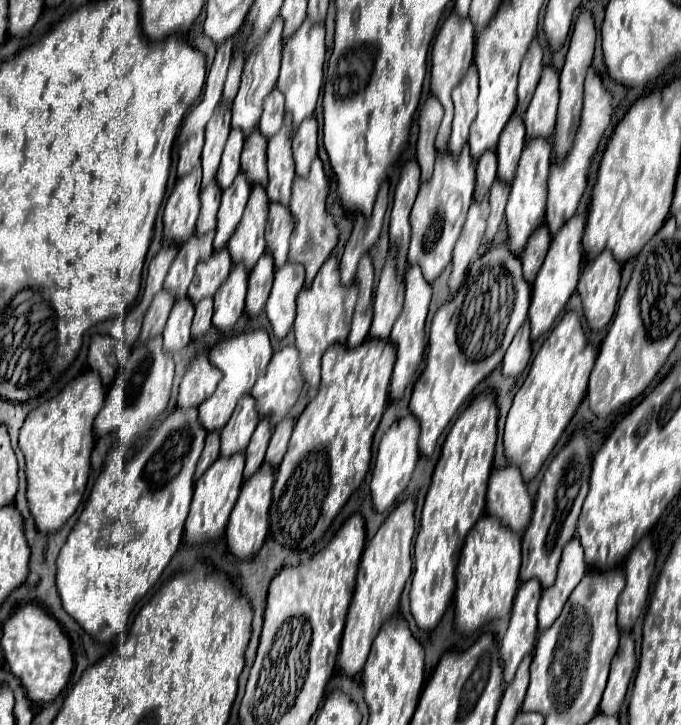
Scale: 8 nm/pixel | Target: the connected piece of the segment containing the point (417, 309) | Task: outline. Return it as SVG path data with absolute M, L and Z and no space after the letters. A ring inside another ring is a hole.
M412 266L406 272L404 284L406 284L404 308L402 308L402 314L398 316L398 320L396 320L396 324L392 328L392 334L390 334L390 342L396 348L396 366L394 366L392 384L390 384L390 398L392 400L400 400L404 396L404 390L406 390L410 378L416 374L418 366L424 360L424 350L426 350L426 332L424 332L424 326L426 326L428 306L430 306L430 298L432 298L432 286L422 276L420 266Z

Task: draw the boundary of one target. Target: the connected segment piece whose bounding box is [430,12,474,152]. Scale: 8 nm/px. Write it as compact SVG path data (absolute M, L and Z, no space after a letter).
M454 12L446 18L446 22L442 24L434 46L432 46L432 72L430 72L430 88L432 94L442 102L444 106L444 120L436 138L436 148L440 152L448 152L448 138L450 138L450 130L452 130L452 116L454 116L454 104L452 104L452 88L464 78L466 70L470 68L474 60L474 24L468 18L458 18Z

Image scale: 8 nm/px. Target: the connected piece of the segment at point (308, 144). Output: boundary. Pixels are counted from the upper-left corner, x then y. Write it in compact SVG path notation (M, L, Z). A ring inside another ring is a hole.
M298 132L292 140L294 160L296 160L296 174L304 176L310 172L310 164L318 154L318 132Z

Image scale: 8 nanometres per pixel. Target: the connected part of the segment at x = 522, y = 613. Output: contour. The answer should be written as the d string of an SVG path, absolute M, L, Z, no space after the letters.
M528 580L518 588L510 626L500 644L500 660L504 664L504 684L512 682L522 658L534 652L536 634L538 634L536 610L538 610L540 594L542 594L542 586L538 580Z

